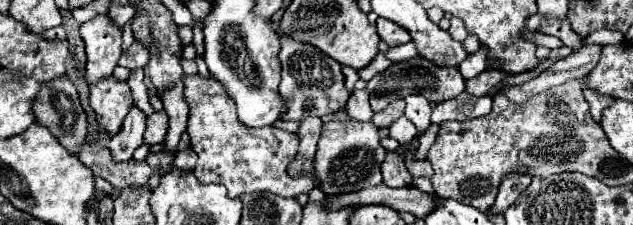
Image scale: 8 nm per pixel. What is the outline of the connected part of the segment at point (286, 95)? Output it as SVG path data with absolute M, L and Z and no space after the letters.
M291 38L281 40L279 60L283 66L279 92L285 104L289 106L285 120L305 120L309 116L327 116L345 108L349 92L343 86L345 78L341 72L341 64L337 60L329 58L327 54L319 52L309 44L301 44Z

